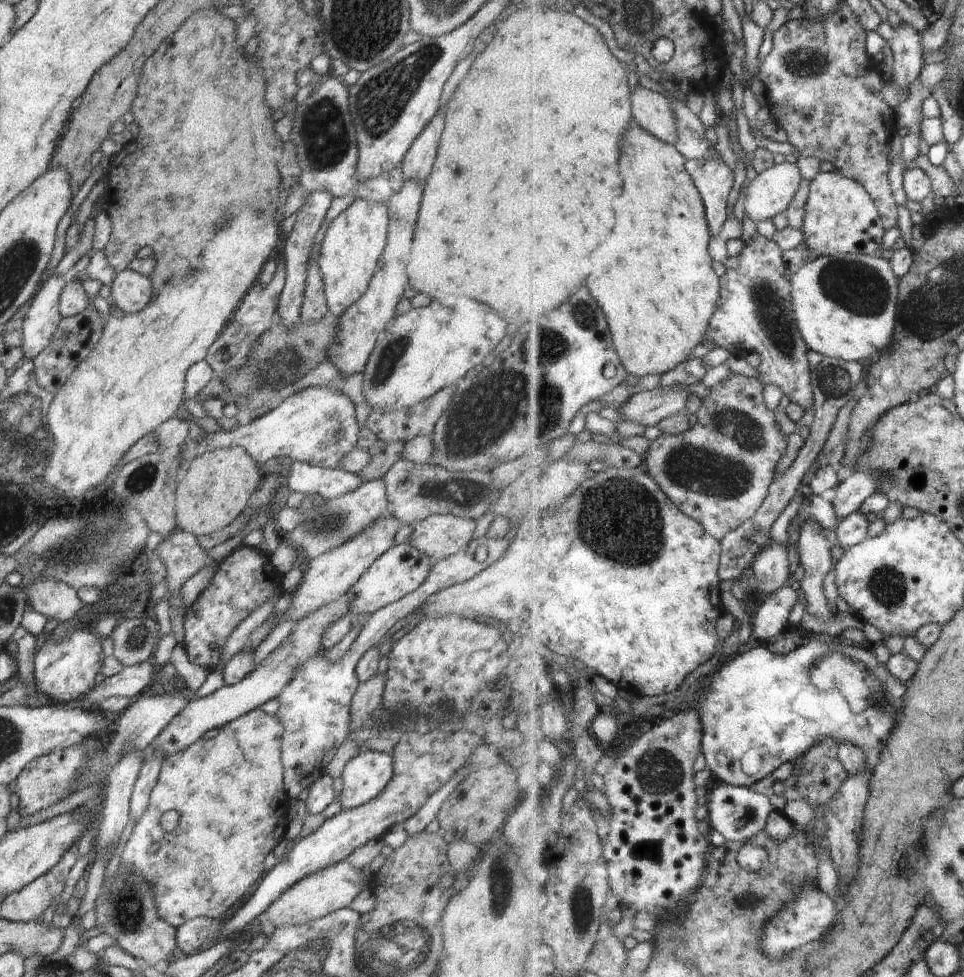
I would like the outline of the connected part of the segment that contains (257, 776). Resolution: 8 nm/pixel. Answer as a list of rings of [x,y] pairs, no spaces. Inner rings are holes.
[[[254,709],[246,714],[240,716],[236,720],[225,724],[220,728],[217,736],[212,739],[206,740],[204,737],[194,741],[194,744],[190,744],[188,748],[168,756],[162,764],[162,768],[159,772],[158,782],[154,785],[152,792],[149,796],[149,803],[146,812],[142,815],[142,818],[138,820],[136,826],[133,827],[133,833],[128,839],[124,848],[120,850],[120,868],[124,870],[132,870],[136,872],[138,876],[142,876],[154,890],[153,903],[156,909],[156,914],[160,920],[165,920],[173,926],[178,928],[182,926],[184,922],[192,920],[198,917],[208,917],[220,921],[220,918],[224,916],[225,912],[230,909],[244,894],[246,890],[258,882],[258,878],[264,875],[264,862],[269,852],[279,851],[283,844],[283,837],[286,833],[289,818],[291,816],[291,810],[289,807],[289,796],[286,794],[283,779],[283,762],[281,759],[281,740],[284,734],[284,728],[281,720],[276,715],[268,714],[264,710]],[[164,812],[178,812],[178,830],[172,830],[172,832],[166,832],[162,830],[160,826],[160,816]]]

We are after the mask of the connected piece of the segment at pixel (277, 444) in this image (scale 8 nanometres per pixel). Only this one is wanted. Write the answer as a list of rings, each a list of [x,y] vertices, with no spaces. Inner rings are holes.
[[[323,385],[308,387],[303,391],[287,396],[277,408],[246,425],[238,425],[232,430],[218,430],[196,440],[188,440],[185,451],[178,454],[180,465],[185,469],[193,459],[228,447],[244,448],[261,466],[272,458],[290,456],[293,460],[332,470],[343,470],[340,461],[356,449],[360,422],[354,414],[354,403],[342,390],[334,390]]]

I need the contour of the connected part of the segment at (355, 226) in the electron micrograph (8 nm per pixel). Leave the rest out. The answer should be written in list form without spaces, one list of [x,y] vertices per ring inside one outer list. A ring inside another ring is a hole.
[[[363,198],[354,200],[338,218],[334,218],[329,224],[317,258],[329,314],[340,317],[368,290],[374,273],[381,265],[387,236],[388,207],[374,204]]]

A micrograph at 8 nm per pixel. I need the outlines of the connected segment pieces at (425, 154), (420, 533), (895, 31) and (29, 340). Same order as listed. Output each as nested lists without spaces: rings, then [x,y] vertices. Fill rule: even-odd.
[[[438,111],[428,122],[428,126],[418,134],[418,138],[412,142],[401,164],[404,182],[406,180],[420,180],[422,184],[426,182],[444,132],[444,116],[444,111]]]
[[[453,514],[434,515],[415,524],[407,542],[431,561],[452,556],[472,540],[475,521]]]
[[[884,21],[879,32],[889,41],[891,66],[895,71],[892,81],[904,88],[912,88],[924,70],[924,50],[922,32],[909,23],[893,27]]]
[[[49,277],[42,290],[32,300],[23,324],[23,361],[33,361],[50,344],[61,320],[59,296],[66,286],[67,277]]]

